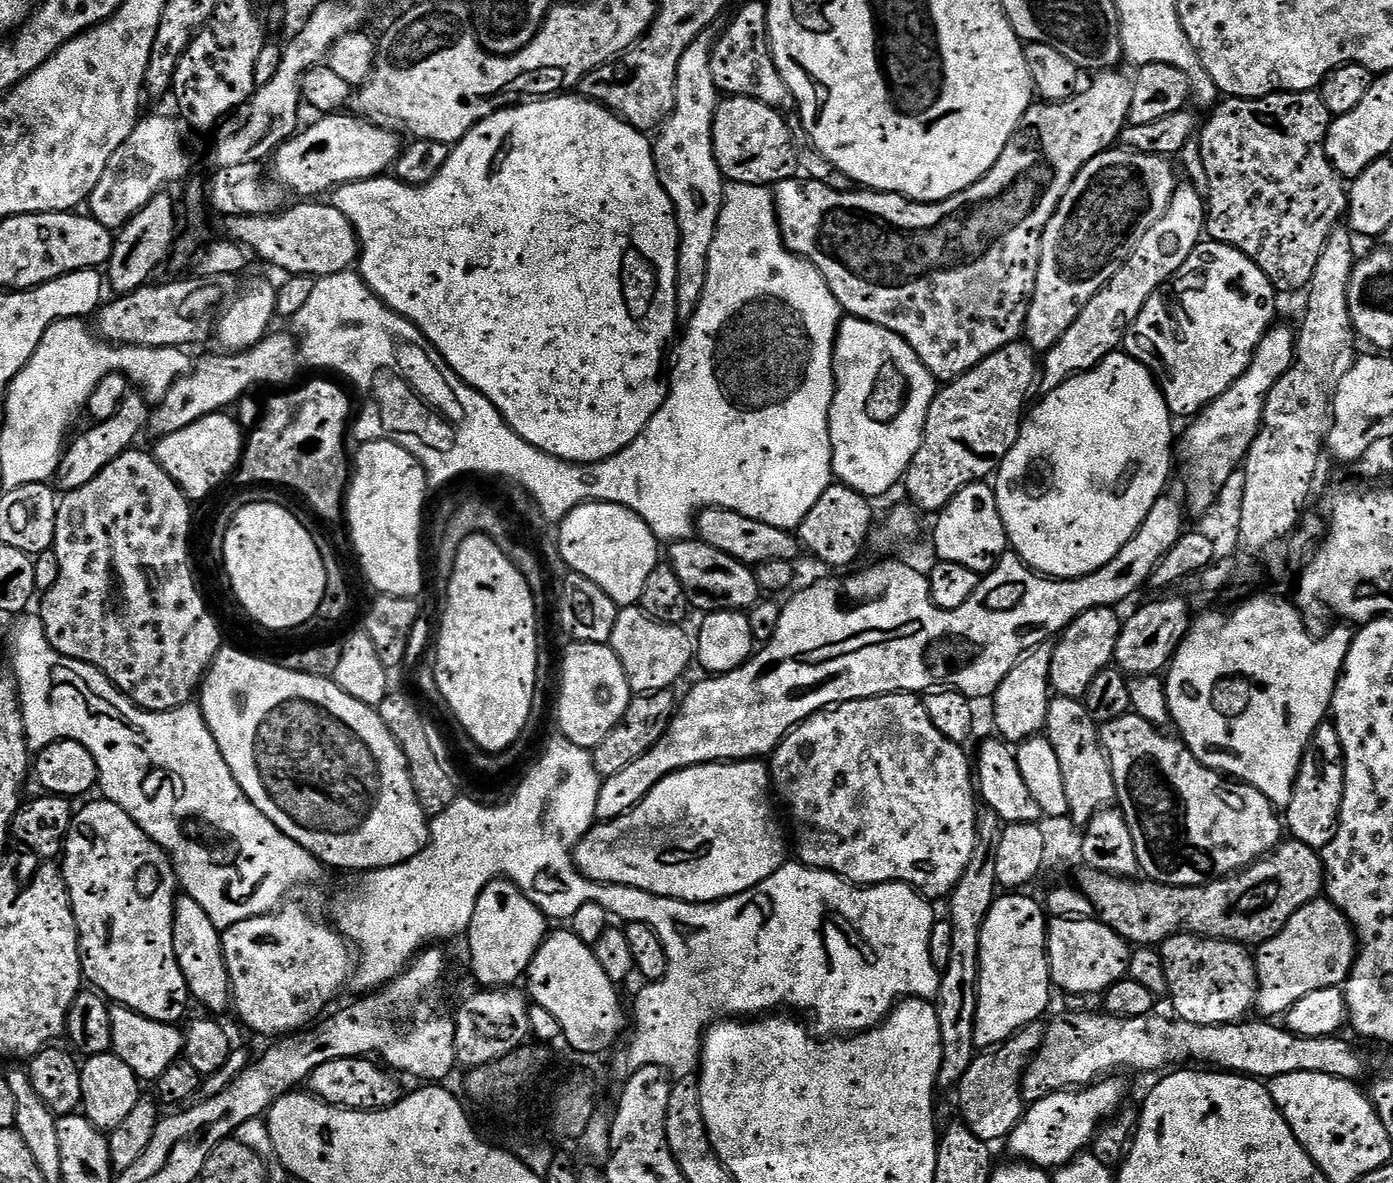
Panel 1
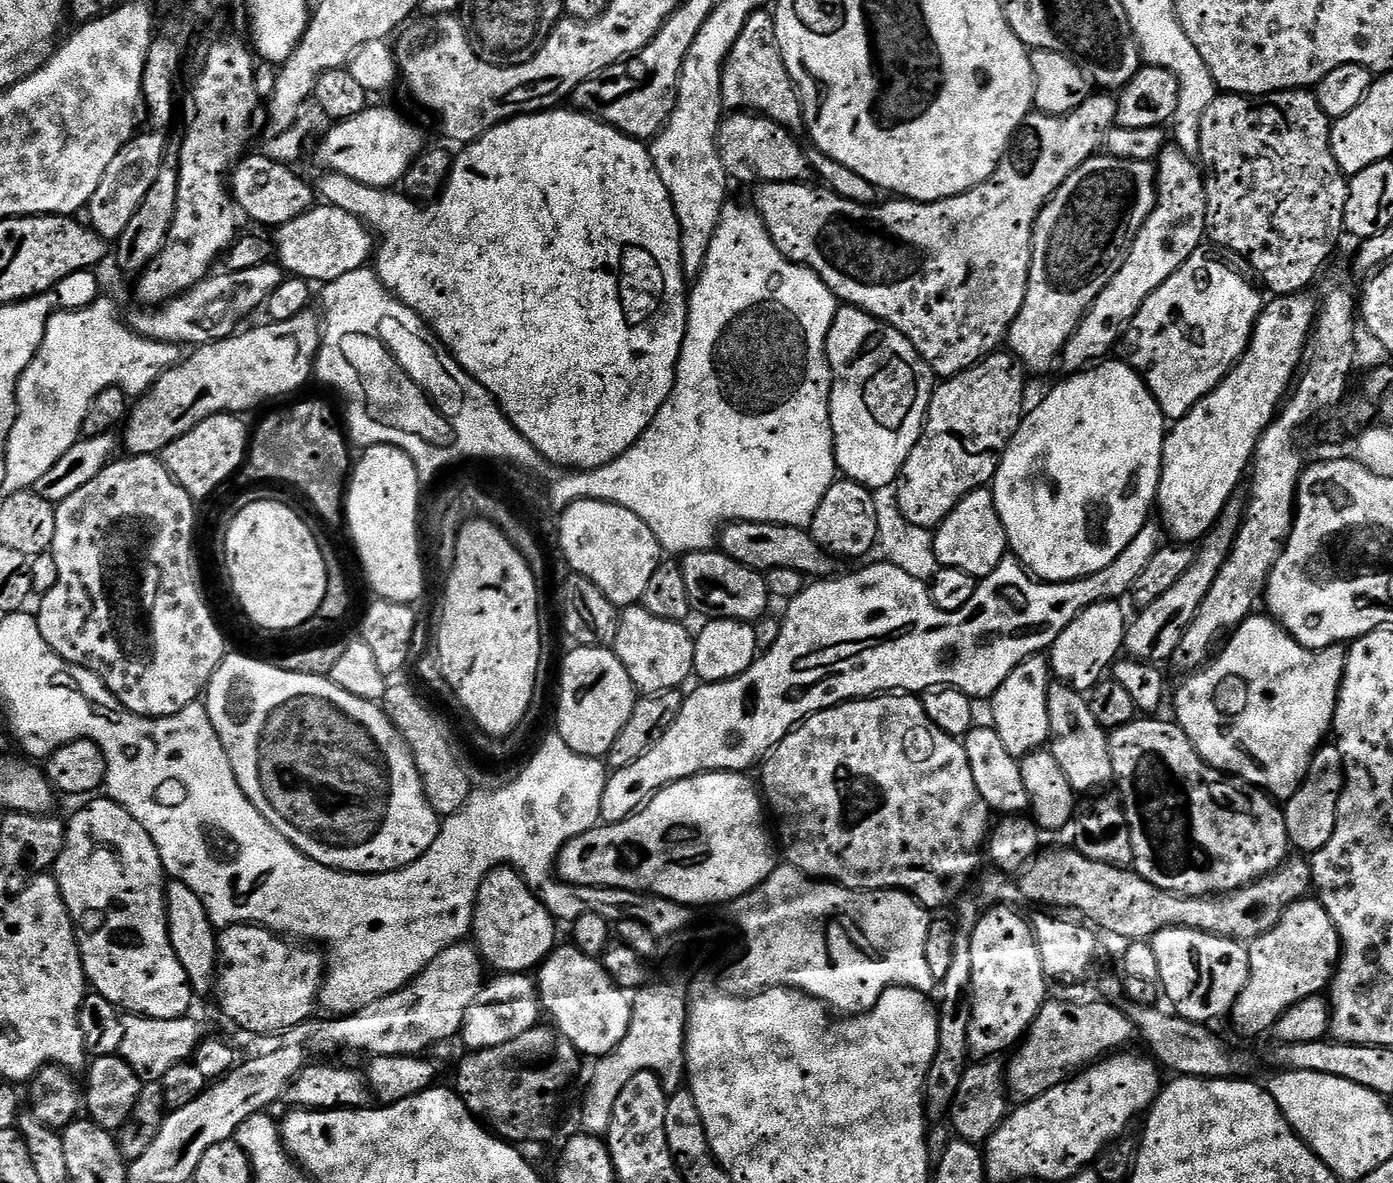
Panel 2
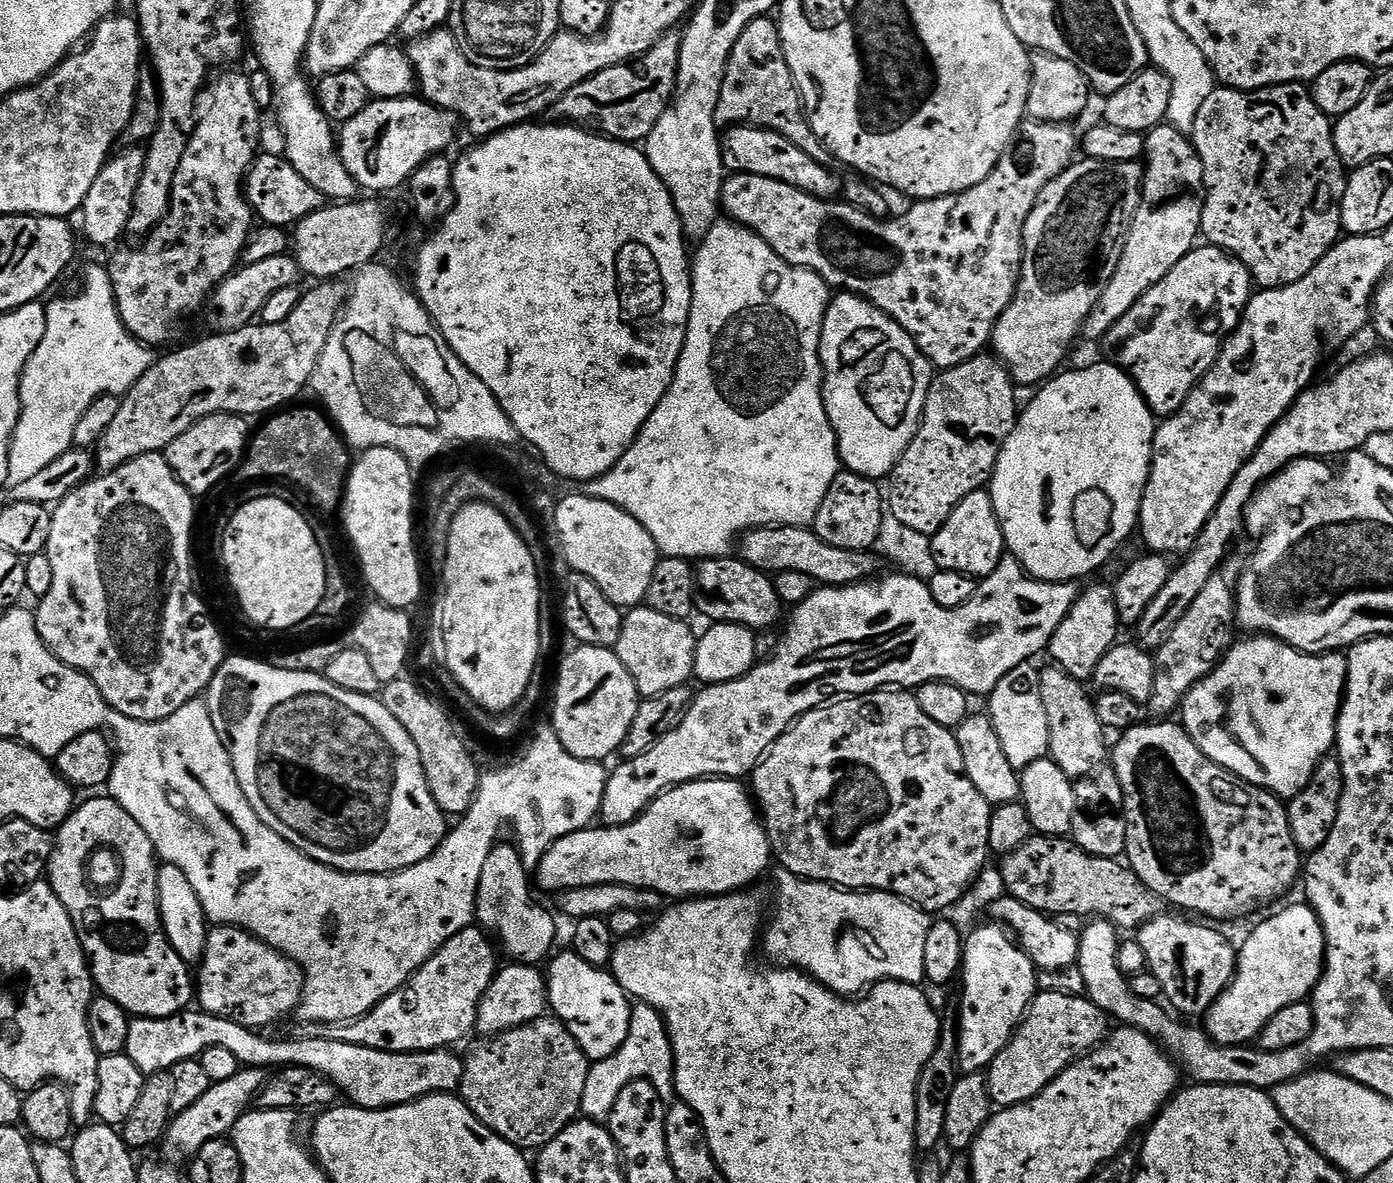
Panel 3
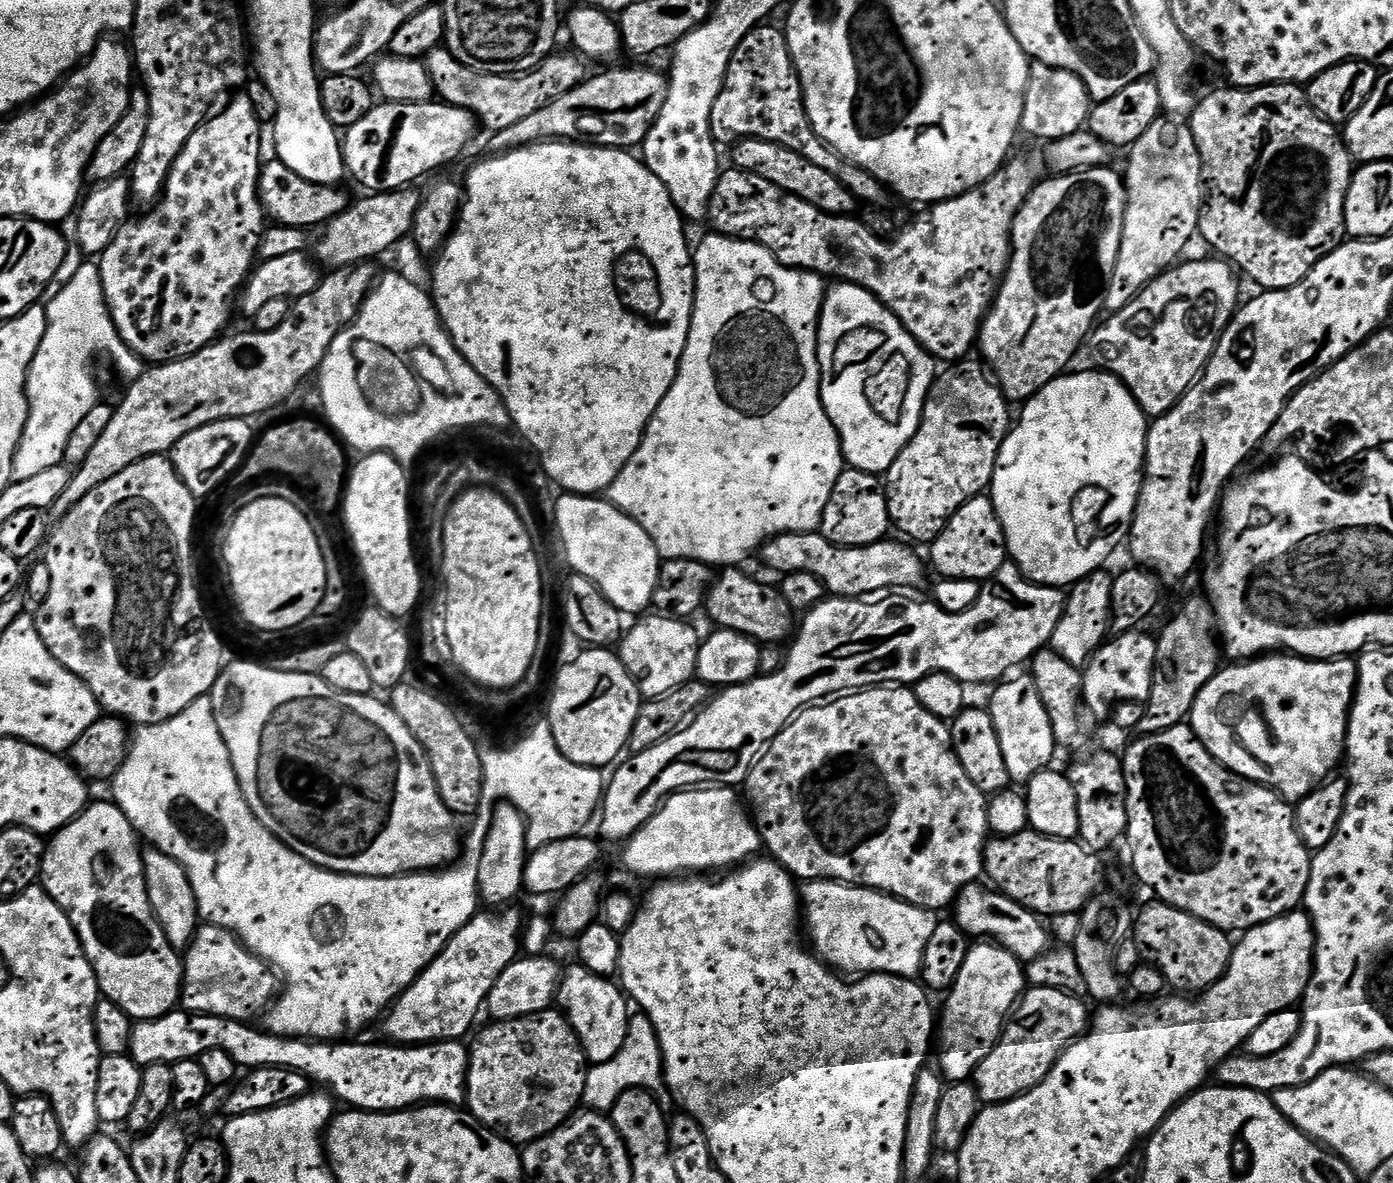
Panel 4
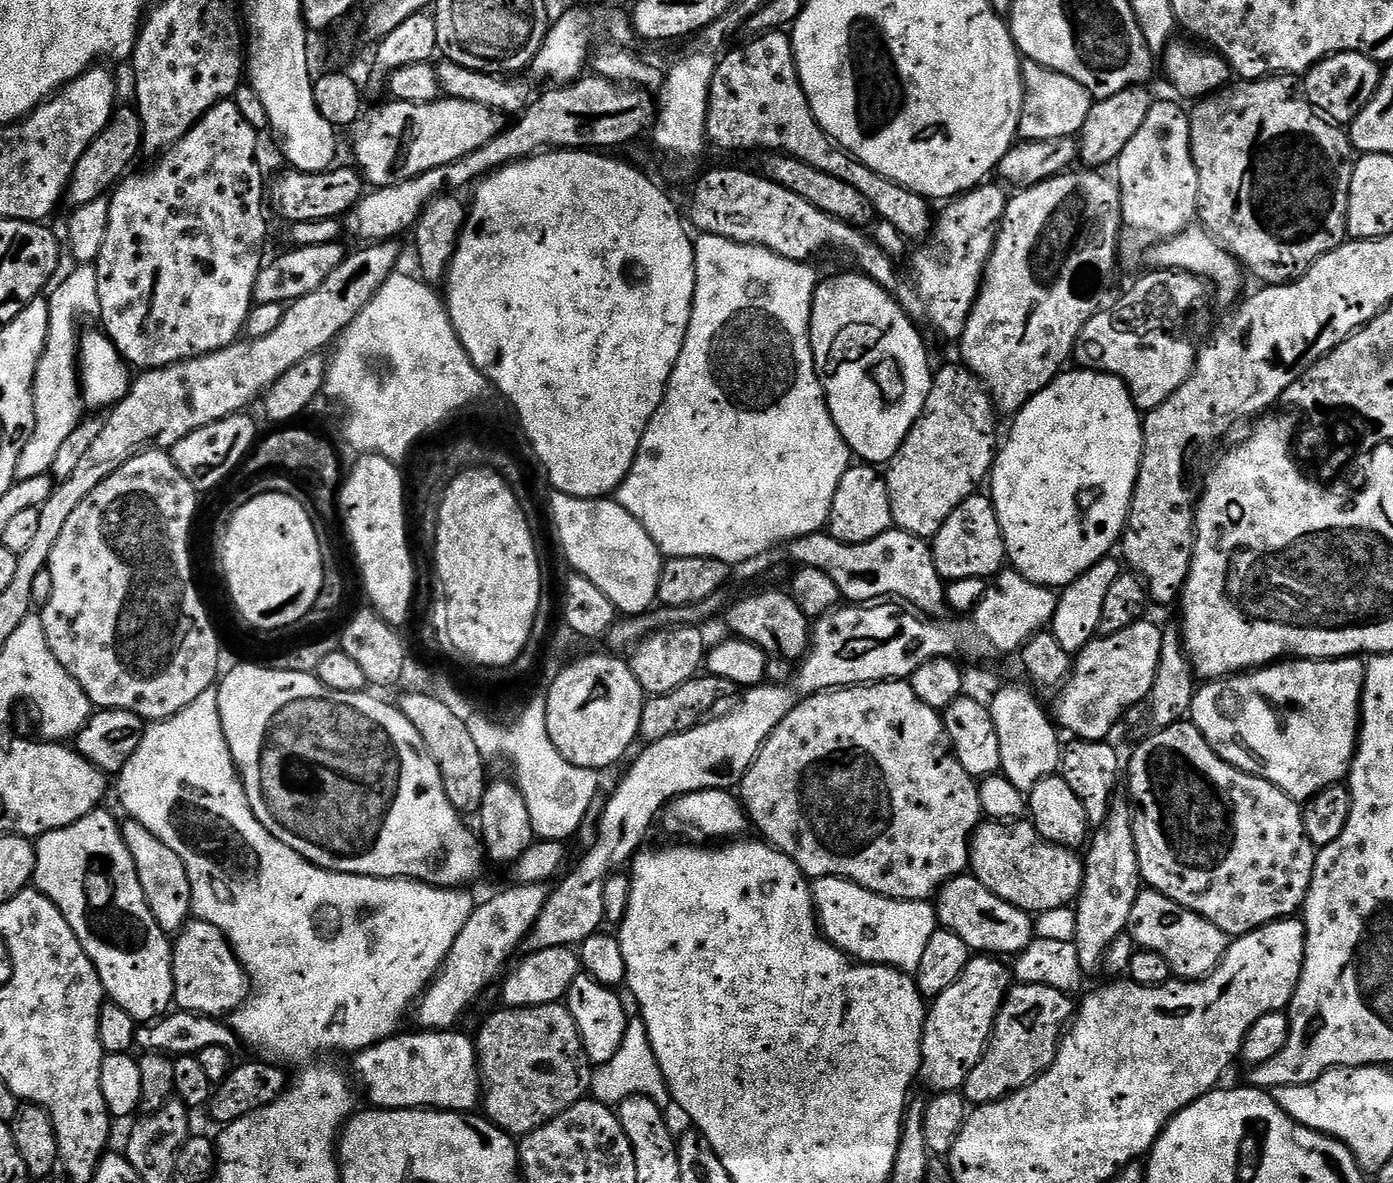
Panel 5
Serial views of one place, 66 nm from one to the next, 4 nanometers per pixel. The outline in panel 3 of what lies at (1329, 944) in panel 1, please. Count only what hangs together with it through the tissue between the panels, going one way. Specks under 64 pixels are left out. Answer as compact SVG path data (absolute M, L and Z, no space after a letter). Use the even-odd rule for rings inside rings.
M1301 902L1301 904L1292 904L1289 908L1282 909L1277 916L1272 916L1269 920L1262 921L1261 924L1245 938L1244 945L1242 943L1239 945L1236 974L1232 977L1231 982L1229 982L1227 990L1212 1003L1212 1009L1206 1013L1206 1021L1208 1020L1208 1024L1206 1023L1206 1031L1208 1035L1221 1046L1244 1046L1249 1043L1247 1040L1255 1041L1257 1037L1259 1037L1261 1030L1266 1026L1266 1022L1270 1022L1270 1018L1274 1018L1274 1014L1278 1014L1278 1010L1286 1010L1286 1006L1305 1003L1305 1001L1311 997L1325 967L1326 941L1324 939L1324 928L1320 924L1320 919L1316 917L1315 908L1309 906L1307 903Z

